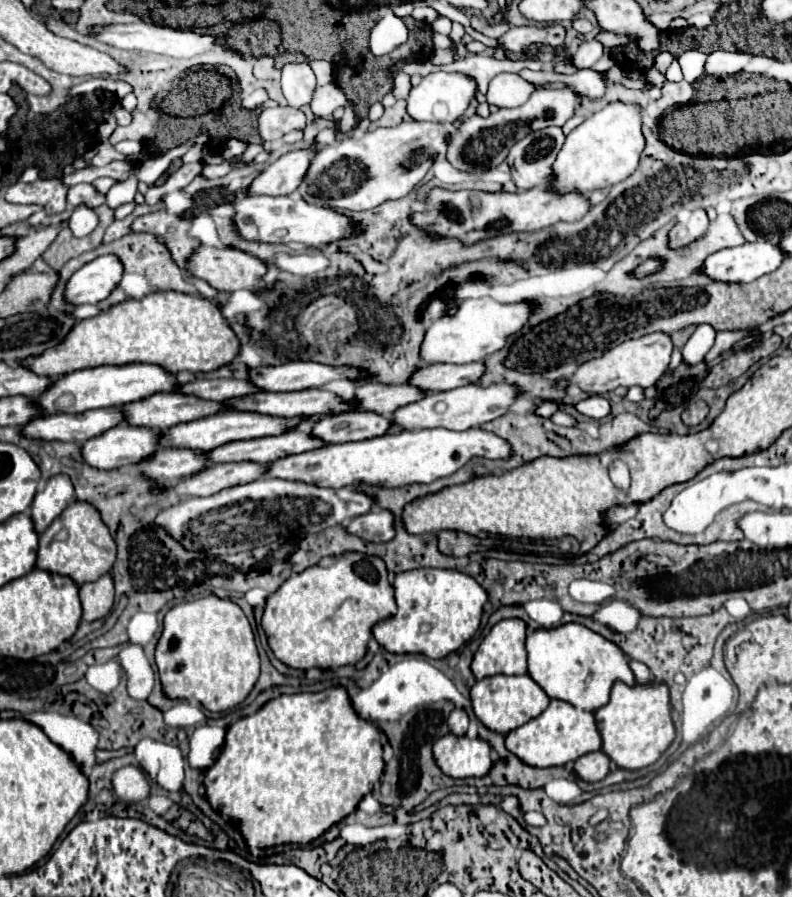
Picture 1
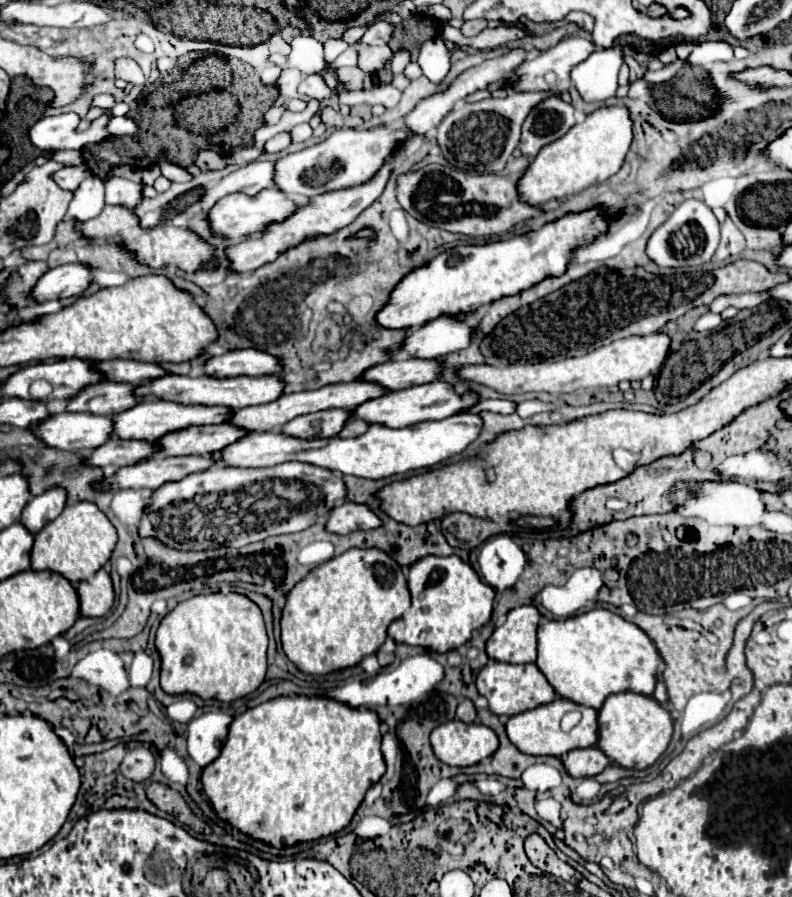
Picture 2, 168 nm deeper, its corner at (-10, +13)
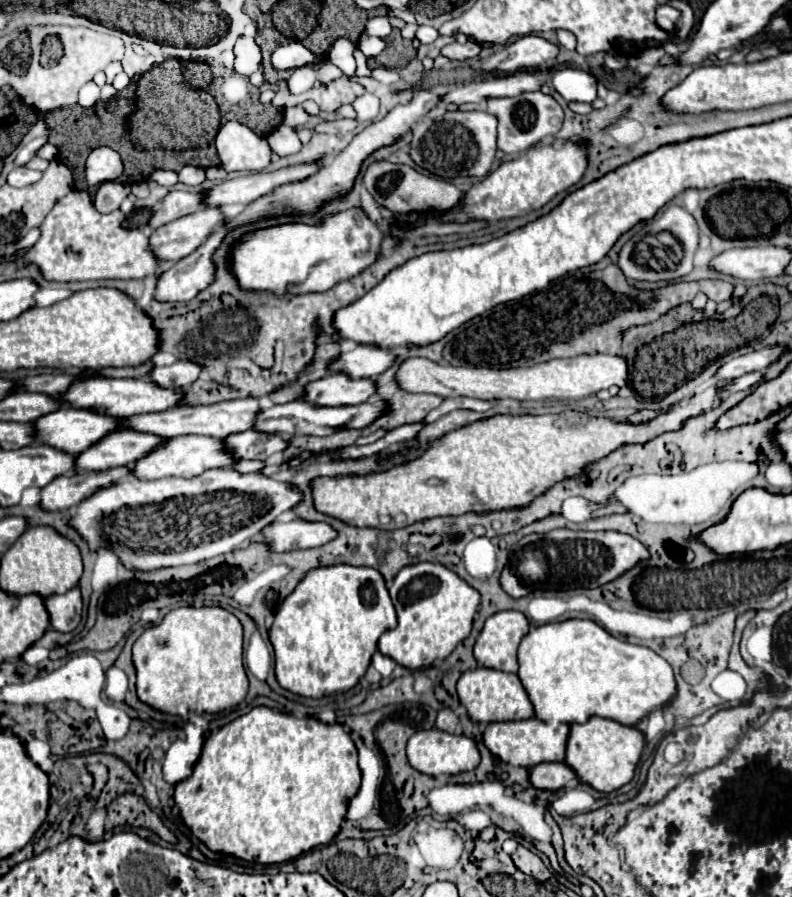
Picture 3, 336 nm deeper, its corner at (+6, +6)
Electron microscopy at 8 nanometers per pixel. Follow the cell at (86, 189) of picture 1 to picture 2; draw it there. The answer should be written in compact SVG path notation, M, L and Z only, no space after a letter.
M78 166L78 168L60 168L58 172L52 174L54 182L56 182L60 188L70 190L70 192L74 192L74 190L78 188L78 184L80 184L86 176L90 176L90 172L86 170L86 166Z

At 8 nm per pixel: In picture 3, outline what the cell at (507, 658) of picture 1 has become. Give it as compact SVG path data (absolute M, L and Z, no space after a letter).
M500 611L486 619L474 645L474 657L482 667L516 673L516 649L528 633L528 619L520 611Z

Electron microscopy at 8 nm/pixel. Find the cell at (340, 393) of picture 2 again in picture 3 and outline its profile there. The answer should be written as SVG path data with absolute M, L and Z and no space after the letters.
M254 397L246 399L234 399L234 401L222 401L216 405L186 405L168 409L164 413L144 413L136 417L126 417L124 421L132 421L134 431L144 433L156 433L162 437L178 437L178 435L208 435L226 439L228 435L244 433L256 425L256 415L260 413L260 403Z

